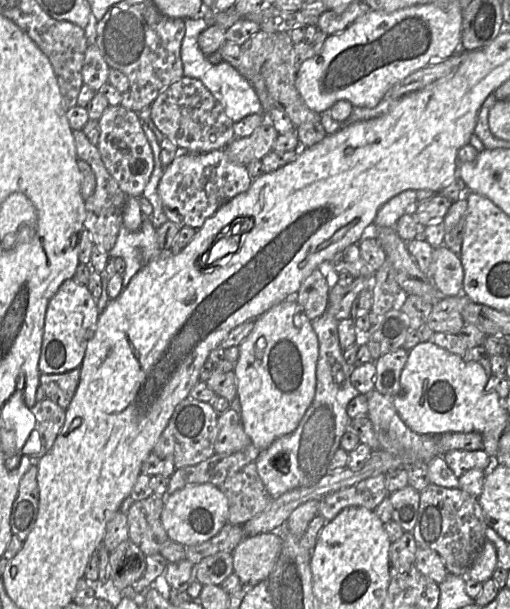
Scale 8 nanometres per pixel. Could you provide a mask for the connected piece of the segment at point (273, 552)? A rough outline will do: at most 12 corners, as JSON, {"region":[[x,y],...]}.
{"region":[[274,533],[246,537],[233,550],[243,586],[268,579],[281,551]]}

